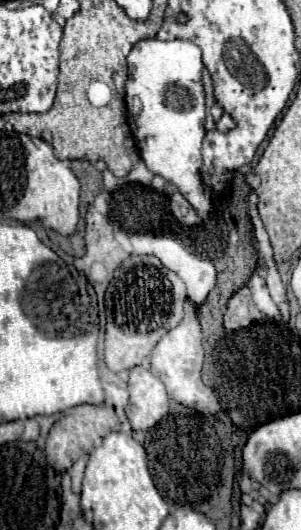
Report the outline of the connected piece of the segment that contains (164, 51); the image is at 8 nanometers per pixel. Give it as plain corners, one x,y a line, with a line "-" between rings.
140,40
128,54
128,78
132,80
134,96
140,102
140,110
134,116
134,138
140,148
142,160
148,164
148,170
154,174
166,178
168,182
176,184
182,192
182,196
198,210
200,218
208,218
212,210
212,198
204,188
200,168
202,168
202,154
200,146
204,140
204,118
206,118
206,106
204,106
204,92
202,92
202,58
200,48
194,46
188,40

